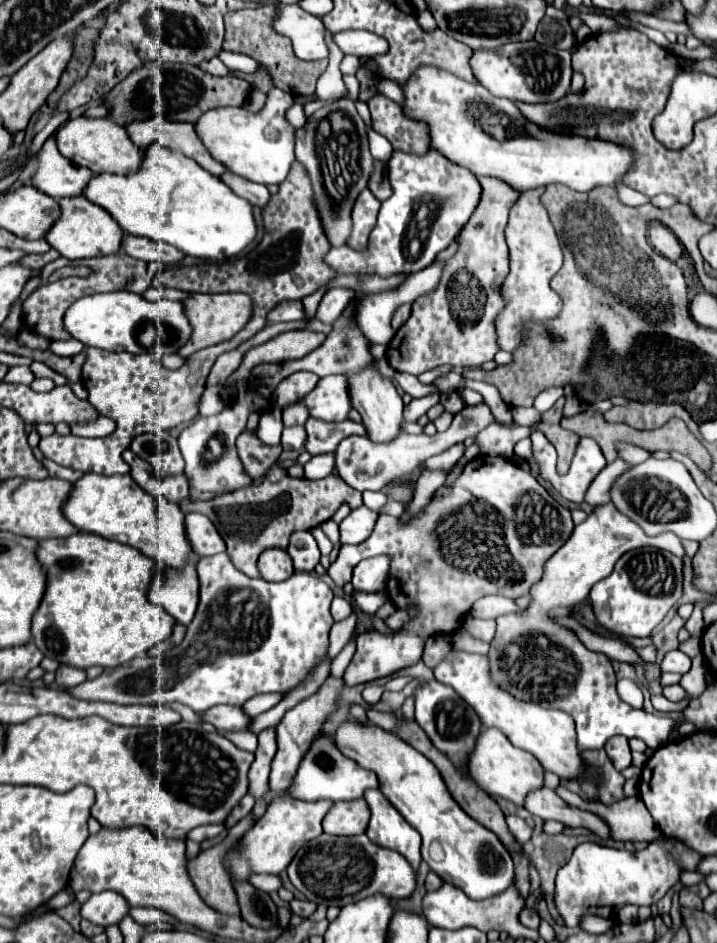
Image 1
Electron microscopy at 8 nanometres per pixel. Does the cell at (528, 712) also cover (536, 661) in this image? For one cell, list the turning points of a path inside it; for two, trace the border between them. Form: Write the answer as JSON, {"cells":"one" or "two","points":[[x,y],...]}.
{"cells":"two","points":[[487,655],[489,657],[491,678],[495,680],[496,685],[511,693],[517,700],[534,702],[548,709],[565,711],[575,721],[577,738]]}

